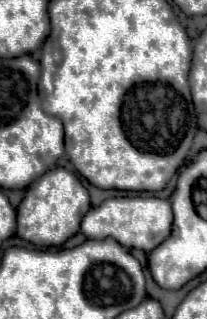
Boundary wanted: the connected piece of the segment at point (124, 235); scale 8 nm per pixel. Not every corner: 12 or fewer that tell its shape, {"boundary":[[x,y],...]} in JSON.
{"boundary":[[108,198],[80,232],[144,252],[172,230],[168,200]]}

